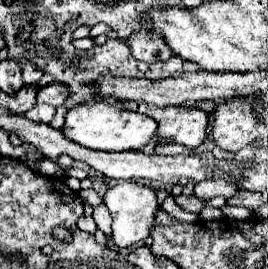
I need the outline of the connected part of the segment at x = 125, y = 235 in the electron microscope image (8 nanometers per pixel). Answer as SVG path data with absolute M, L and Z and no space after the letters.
M131 180L121 182L107 190L103 202L113 216L113 240L119 248L129 248L137 242L145 242L145 238L151 236L151 228L155 226L155 214L159 210L159 202L157 202L155 190L151 186L137 184Z

